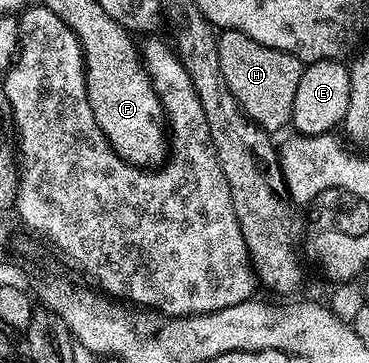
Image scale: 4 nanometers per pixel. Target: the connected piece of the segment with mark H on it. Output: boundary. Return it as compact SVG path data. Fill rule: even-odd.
M234 30L220 31L217 47L223 80L227 80L227 88L231 88L231 96L235 96L243 113L270 132L288 127L293 121L295 92L299 89L303 63L279 48L267 48L267 44L259 44L259 40L251 40L251 36Z

